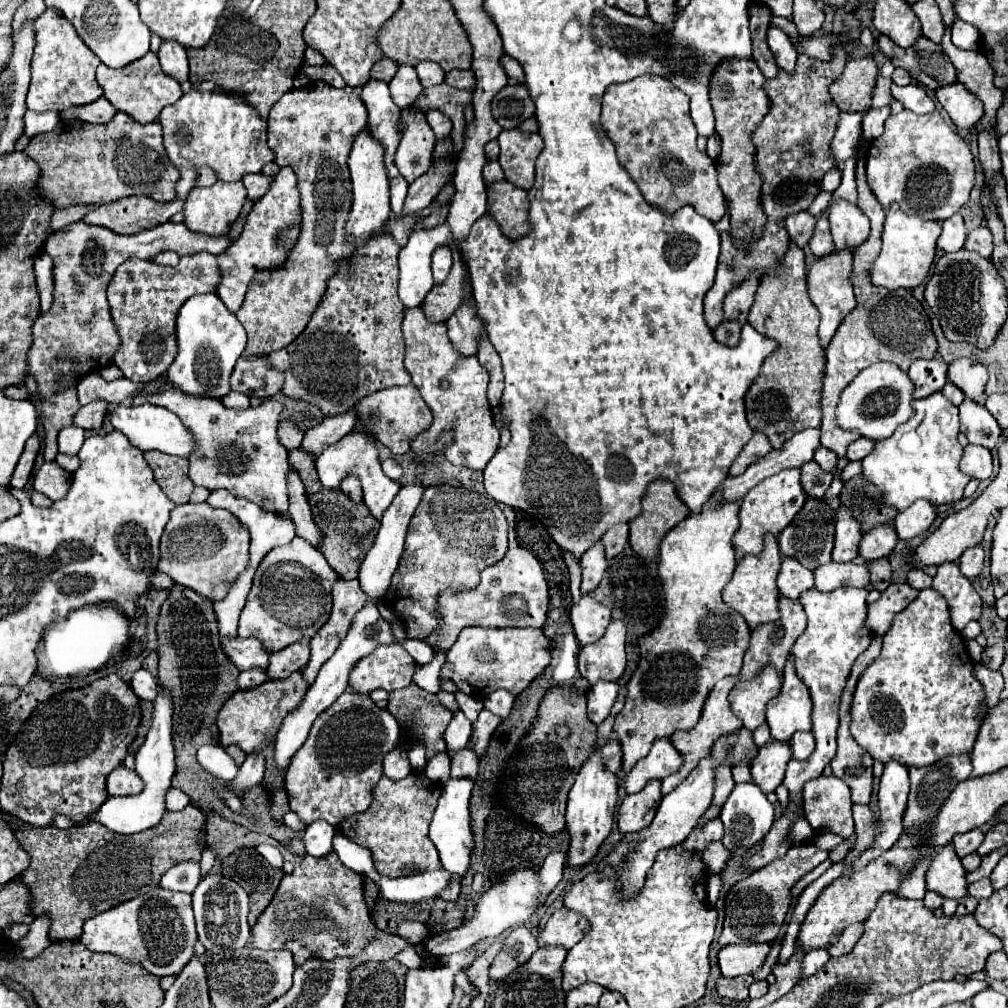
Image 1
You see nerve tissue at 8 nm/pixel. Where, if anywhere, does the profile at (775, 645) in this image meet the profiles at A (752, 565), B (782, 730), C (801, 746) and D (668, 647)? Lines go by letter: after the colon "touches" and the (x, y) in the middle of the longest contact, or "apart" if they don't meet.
A: touches (775, 620)
B: touches (784, 665)
C: apart
D: touches (745, 652)

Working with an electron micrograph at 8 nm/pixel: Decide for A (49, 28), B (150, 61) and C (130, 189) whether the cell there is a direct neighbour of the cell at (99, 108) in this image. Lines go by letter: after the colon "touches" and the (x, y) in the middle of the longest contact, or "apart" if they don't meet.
A: touches (82, 104)
B: touches (111, 103)
C: touches (89, 122)

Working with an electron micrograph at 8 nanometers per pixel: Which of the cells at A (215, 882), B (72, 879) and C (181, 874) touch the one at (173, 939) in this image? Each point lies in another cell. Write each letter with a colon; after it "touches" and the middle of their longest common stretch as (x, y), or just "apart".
A: touches (194, 917)
B: touches (115, 906)
C: touches (175, 891)

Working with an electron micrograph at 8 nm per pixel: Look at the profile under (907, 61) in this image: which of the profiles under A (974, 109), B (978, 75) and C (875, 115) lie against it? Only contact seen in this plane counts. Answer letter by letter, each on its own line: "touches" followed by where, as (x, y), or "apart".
A: touches (945, 86)
B: touches (950, 60)
C: apart

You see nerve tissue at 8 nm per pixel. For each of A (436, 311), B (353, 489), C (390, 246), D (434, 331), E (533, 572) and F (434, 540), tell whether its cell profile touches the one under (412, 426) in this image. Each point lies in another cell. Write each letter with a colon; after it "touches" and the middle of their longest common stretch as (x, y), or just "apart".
A: apart
B: apart
C: touches (382, 389)
D: touches (430, 410)
E: apart
F: apart

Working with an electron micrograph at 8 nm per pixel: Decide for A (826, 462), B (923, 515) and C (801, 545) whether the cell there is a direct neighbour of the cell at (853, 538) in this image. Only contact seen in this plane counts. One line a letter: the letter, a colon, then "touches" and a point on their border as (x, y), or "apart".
A: apart
B: apart
C: touches (834, 533)

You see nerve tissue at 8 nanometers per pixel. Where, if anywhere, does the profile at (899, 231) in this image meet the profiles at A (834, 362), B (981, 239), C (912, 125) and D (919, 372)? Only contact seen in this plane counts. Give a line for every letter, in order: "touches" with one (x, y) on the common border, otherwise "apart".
A: touches (874, 261)
B: apart
C: touches (911, 215)
D: apart

